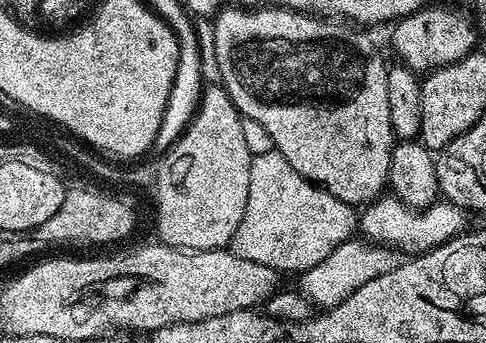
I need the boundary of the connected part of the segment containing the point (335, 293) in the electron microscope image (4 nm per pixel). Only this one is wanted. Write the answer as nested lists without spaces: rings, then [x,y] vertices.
[[[351,240],[328,252],[328,256],[320,260],[320,264],[301,271],[300,293],[311,307],[329,308],[348,300],[348,296],[352,296],[352,292],[356,292],[360,284],[368,284],[368,280],[376,280],[376,276],[392,272],[392,268],[399,266],[403,260],[403,255],[389,246],[371,244],[366,240]]]

